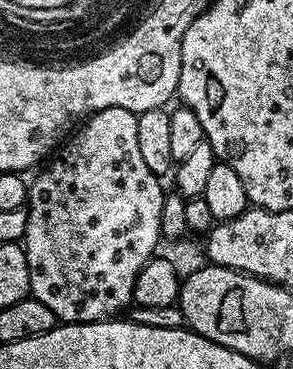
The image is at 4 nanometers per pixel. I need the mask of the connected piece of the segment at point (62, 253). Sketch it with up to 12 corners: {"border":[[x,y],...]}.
{"border":[[97,110],[29,183],[30,294],[117,319],[162,238],[138,115]]}

